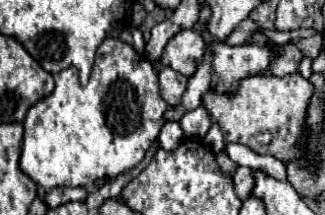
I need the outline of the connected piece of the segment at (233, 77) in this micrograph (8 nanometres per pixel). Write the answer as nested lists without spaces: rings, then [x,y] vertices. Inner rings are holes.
[[[206,24],[202,26],[202,36],[212,50],[216,90],[220,92],[230,92],[236,82],[246,76],[262,74],[268,68],[268,62],[274,58],[274,54],[264,46],[228,46],[218,42]]]

